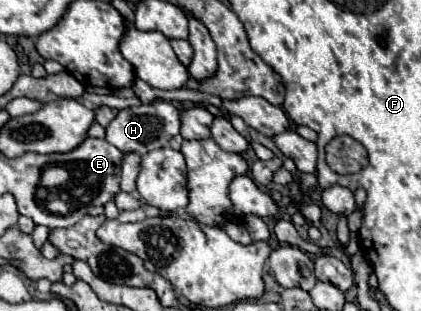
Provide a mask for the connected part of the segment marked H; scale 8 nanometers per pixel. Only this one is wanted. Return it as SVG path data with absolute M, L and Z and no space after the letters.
M156 100L150 104L140 104L132 108L124 108L118 112L118 116L106 126L106 142L114 144L124 154L140 154L144 156L150 150L166 148L170 138L180 132L180 112L174 108L174 104Z

